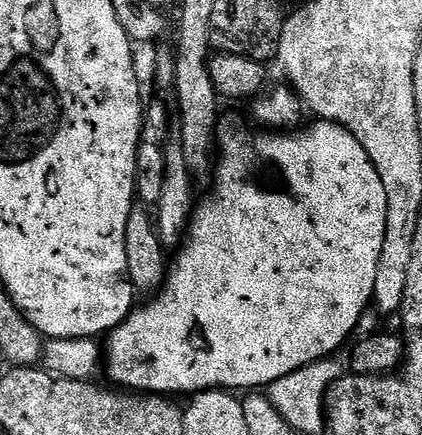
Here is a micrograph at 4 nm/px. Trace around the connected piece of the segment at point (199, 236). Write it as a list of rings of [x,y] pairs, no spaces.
[[[313,122],[313,123],[317,123],[317,124],[313,124],[313,125],[311,125],[311,126],[310,126],[310,128],[309,128],[309,129],[307,129],[307,130],[306,130],[306,132],[301,132],[301,131],[302,131],[302,130],[293,130],[293,131],[290,131],[290,132],[289,132],[289,133],[288,133],[288,134],[274,134],[274,133],[273,133],[273,132],[272,132],[272,131],[269,131],[269,130],[256,130],[256,131],[257,131],[257,132],[252,132],[252,130],[251,130],[251,129],[249,129],[249,128],[244,128],[244,126],[243,126],[243,125],[241,125],[241,124],[225,124],[225,125],[223,125],[223,124],[224,124],[224,123],[222,123],[222,124],[221,124],[221,125],[220,125],[220,127],[218,127],[218,128],[217,128],[217,129],[216,129],[216,132],[215,132],[215,140],[216,140],[216,143],[217,143],[217,144],[218,144],[218,145],[219,145],[219,152],[220,152],[220,148],[221,148],[221,157],[219,157],[219,158],[218,158],[218,160],[217,160],[217,157],[216,157],[216,160],[215,160],[215,172],[216,172],[216,168],[217,168],[217,177],[215,177],[215,178],[214,178],[214,180],[213,180],[213,193],[211,193],[211,194],[210,194],[210,196],[209,196],[209,197],[207,197],[207,198],[206,198],[206,200],[205,200],[205,201],[203,201],[203,202],[202,202],[202,204],[201,204],[201,201],[200,201],[200,203],[198,203],[198,204],[197,204],[197,205],[196,205],[196,207],[194,207],[194,209],[193,209],[193,214],[192,214],[192,217],[191,217],[191,219],[190,219],[190,221],[189,221],[189,226],[188,226],[188,229],[187,229],[187,231],[186,231],[186,233],[185,233],[185,235],[184,235],[184,237],[183,237],[183,243],[182,243],[182,244],[181,244],[181,245],[180,245],[180,248],[179,248],[179,251],[178,251],[178,252],[177,252],[177,253],[176,253],[176,255],[177,255],[177,254],[178,254],[178,256],[177,256],[177,261],[175,261],[175,262],[174,262],[174,264],[173,264],[173,261],[172,261],[172,264],[171,264],[171,267],[170,267],[170,268],[169,268],[169,269],[168,269],[168,272],[167,272],[167,275],[166,275],[166,277],[165,277],[165,281],[164,281],[164,283],[163,283],[163,287],[162,287],[162,288],[161,288],[161,289],[160,289],[160,291],[158,291],[158,292],[157,292],[157,293],[156,293],[156,295],[154,295],[154,296],[153,296],[153,297],[152,297],[152,299],[150,299],[150,300],[153,300],[153,299],[154,299],[154,300],[153,300],[153,301],[151,301],[151,302],[150,302],[150,304],[149,304],[149,305],[147,305],[147,306],[146,306],[146,308],[141,308],[141,306],[137,306],[137,307],[134,307],[134,309],[133,309],[133,311],[132,311],[132,312],[130,312],[130,314],[129,314],[129,316],[128,316],[128,317],[127,317],[127,318],[126,318],[126,320],[125,320],[125,321],[124,321],[124,322],[123,322],[123,323],[122,323],[122,324],[120,324],[120,325],[119,325],[119,327],[118,327],[118,328],[114,328],[114,329],[113,329],[113,331],[112,331],[112,332],[110,332],[110,333],[108,333],[108,336],[107,336],[107,341],[108,341],[108,340],[109,340],[109,348],[108,348],[108,344],[107,344],[107,347],[106,347],[106,348],[105,348],[105,349],[104,349],[104,352],[103,352],[103,368],[104,368],[104,371],[105,371],[105,368],[106,368],[106,370],[107,370],[107,371],[109,371],[109,376],[110,376],[110,378],[111,378],[111,379],[113,379],[113,380],[114,380],[114,382],[115,382],[115,383],[117,383],[117,384],[122,384],[122,386],[121,386],[121,385],[117,385],[117,386],[120,386],[120,387],[121,387],[121,388],[122,388],[122,389],[125,389],[125,390],[132,390],[132,391],[133,391],[133,392],[134,392],[134,393],[137,393],[137,394],[160,394],[160,395],[162,395],[162,396],[164,396],[164,397],[166,397],[166,398],[178,398],[178,397],[177,397],[177,396],[181,396],[181,395],[183,395],[183,394],[184,394],[184,392],[189,392],[189,393],[188,393],[188,394],[196,394],[196,393],[199,393],[199,392],[211,392],[211,391],[214,391],[214,390],[237,390],[237,389],[233,389],[233,388],[247,388],[247,389],[245,389],[245,390],[265,390],[265,389],[267,389],[267,388],[268,388],[268,387],[269,387],[269,385],[271,385],[271,384],[272,384],[272,383],[273,383],[273,382],[275,382],[275,380],[276,380],[276,379],[279,379],[279,378],[283,378],[283,376],[284,376],[284,375],[287,375],[287,374],[291,374],[291,373],[292,373],[292,372],[293,372],[293,371],[297,371],[297,370],[299,370],[299,369],[300,369],[300,368],[301,368],[301,367],[307,367],[307,365],[308,365],[308,364],[311,364],[311,363],[315,363],[315,362],[317,362],[317,361],[318,361],[318,360],[323,360],[323,359],[326,359],[326,358],[329,358],[329,357],[332,357],[332,356],[333,356],[333,355],[334,355],[334,353],[336,353],[336,352],[333,352],[333,351],[335,351],[335,350],[336,350],[336,348],[337,348],[337,347],[339,347],[339,346],[340,346],[340,344],[341,344],[341,343],[343,343],[343,342],[344,342],[344,340],[345,340],[345,339],[346,339],[346,340],[347,340],[347,341],[348,341],[348,340],[349,340],[349,339],[350,339],[350,337],[352,337],[352,334],[353,334],[353,331],[354,331],[354,330],[355,330],[355,326],[356,326],[356,324],[357,324],[357,323],[358,323],[358,322],[359,322],[359,318],[360,318],[360,315],[361,315],[361,314],[363,314],[363,312],[364,312],[364,311],[365,311],[365,309],[366,309],[366,308],[368,308],[368,307],[370,307],[370,304],[371,304],[371,301],[372,301],[372,299],[373,299],[373,291],[374,291],[374,290],[375,290],[375,269],[377,269],[377,268],[378,268],[378,266],[379,266],[379,253],[381,253],[381,252],[382,252],[382,250],[383,250],[383,234],[387,234],[387,190],[383,190],[383,178],[379,178],[379,170],[375,170],[375,166],[374,166],[374,165],[373,165],[373,163],[372,163],[372,162],[371,162],[371,158],[367,158],[367,150],[363,150],[363,146],[359,146],[359,142],[358,142],[358,141],[357,141],[357,140],[356,140],[356,139],[355,139],[355,137],[353,137],[353,135],[351,135],[351,134],[350,134],[350,132],[349,132],[349,131],[347,131],[347,130],[346,130],[346,129],[345,129],[345,128],[341,128],[341,127],[340,127],[340,126],[339,126],[339,125],[338,125],[338,124],[331,124],[331,123],[328,123],[328,122]]]

